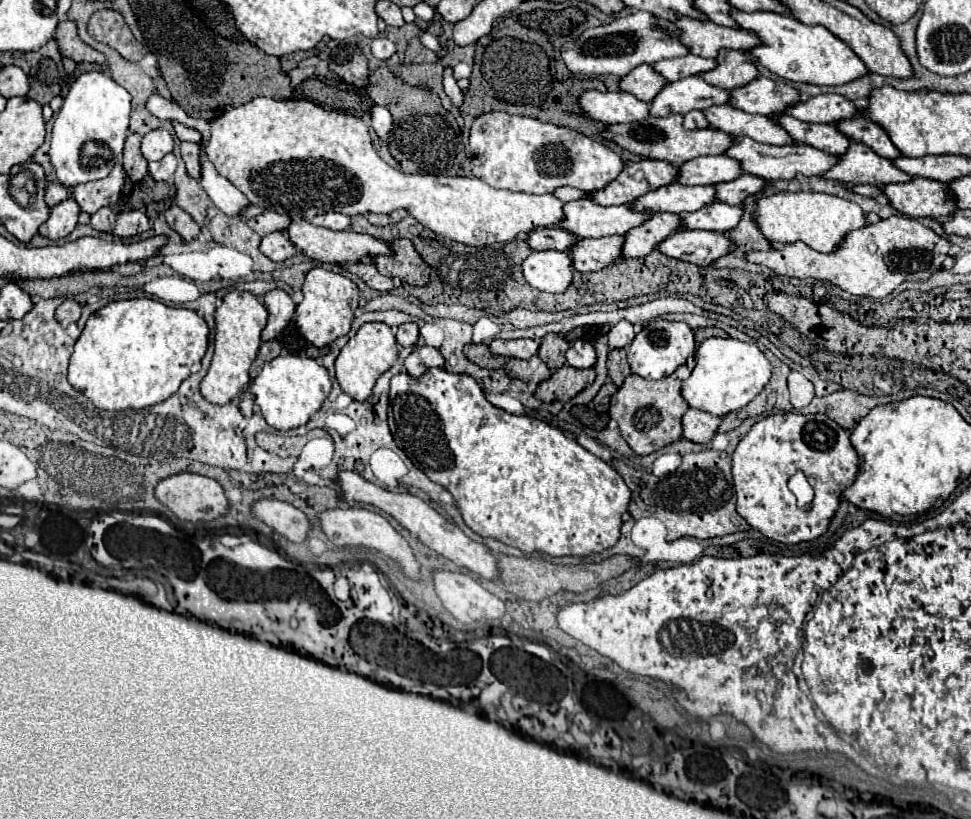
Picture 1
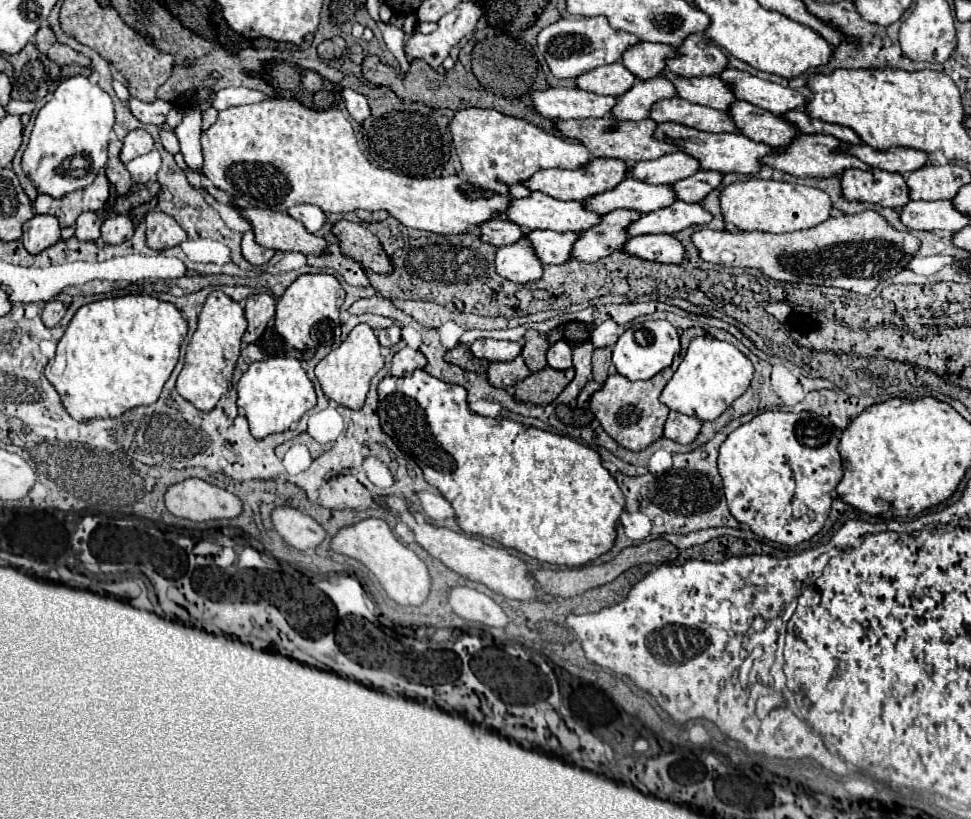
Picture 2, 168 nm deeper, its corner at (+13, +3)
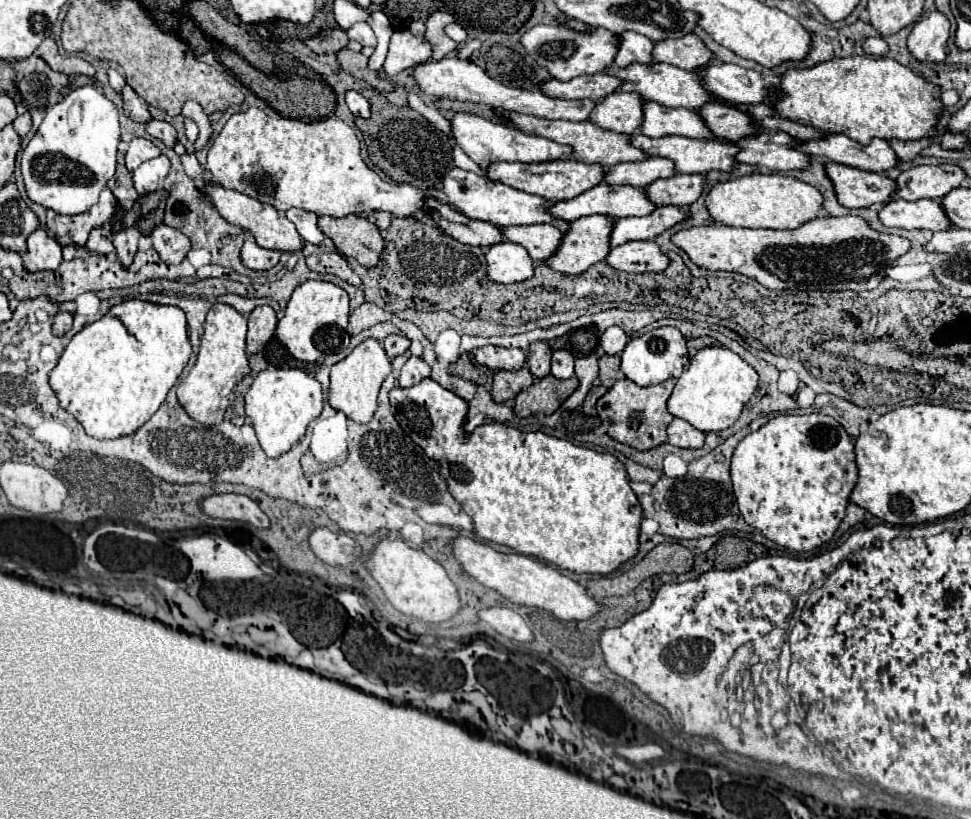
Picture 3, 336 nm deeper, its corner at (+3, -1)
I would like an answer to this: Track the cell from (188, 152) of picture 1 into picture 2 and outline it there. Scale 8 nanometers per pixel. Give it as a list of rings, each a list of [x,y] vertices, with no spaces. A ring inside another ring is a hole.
[[[160,128],[160,142],[170,154],[176,154],[180,150],[178,148],[178,138],[176,138],[174,130],[170,130],[170,128]]]

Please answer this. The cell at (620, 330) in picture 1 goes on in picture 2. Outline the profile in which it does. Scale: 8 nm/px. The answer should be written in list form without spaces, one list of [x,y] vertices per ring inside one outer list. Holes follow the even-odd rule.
[[[606,320],[598,324],[592,332],[592,344],[594,348],[612,348],[620,336],[620,326],[614,320]]]

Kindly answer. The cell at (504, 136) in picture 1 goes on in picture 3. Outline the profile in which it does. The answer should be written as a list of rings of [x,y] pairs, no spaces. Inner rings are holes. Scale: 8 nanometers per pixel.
[[[458,112],[454,114],[452,120],[452,134],[456,138],[456,144],[486,172],[490,164],[496,162],[524,162],[524,164],[534,164],[534,162],[552,162],[552,160],[568,160],[572,156],[572,148],[558,144],[554,140],[534,136],[534,134],[524,134],[516,128],[504,126],[504,124],[494,124],[492,120],[486,120],[476,114],[464,114]]]

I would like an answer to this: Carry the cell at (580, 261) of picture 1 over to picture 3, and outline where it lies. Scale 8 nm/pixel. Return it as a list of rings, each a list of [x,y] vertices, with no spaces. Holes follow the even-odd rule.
[[[550,224],[508,226],[500,230],[506,240],[524,246],[532,256],[534,264],[542,264],[548,258],[552,258],[556,254],[556,248],[560,248],[560,240],[564,238],[564,234]]]

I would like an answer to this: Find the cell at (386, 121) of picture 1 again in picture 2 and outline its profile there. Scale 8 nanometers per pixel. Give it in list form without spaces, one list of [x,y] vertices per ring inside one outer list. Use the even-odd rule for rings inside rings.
[[[346,87],[342,88],[342,98],[346,102],[346,110],[350,112],[350,116],[356,120],[356,122],[362,122],[366,116],[370,116],[370,108],[368,108],[368,102],[366,98]]]

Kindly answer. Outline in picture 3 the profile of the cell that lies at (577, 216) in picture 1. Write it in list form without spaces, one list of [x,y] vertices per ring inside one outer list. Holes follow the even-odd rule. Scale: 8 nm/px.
[[[454,168],[444,176],[442,192],[448,196],[450,204],[458,206],[458,210],[464,216],[474,218],[474,220],[492,222],[492,224],[496,224],[500,228],[524,226],[524,224],[552,224],[552,226],[560,228],[562,232],[568,232],[570,222],[556,220],[556,216],[552,216],[552,212],[548,212],[548,208],[552,208],[552,202],[548,202],[548,200],[544,200],[542,196],[536,196],[536,194],[514,190],[512,186],[506,186],[502,182],[488,180],[486,176],[466,172],[462,168]]]

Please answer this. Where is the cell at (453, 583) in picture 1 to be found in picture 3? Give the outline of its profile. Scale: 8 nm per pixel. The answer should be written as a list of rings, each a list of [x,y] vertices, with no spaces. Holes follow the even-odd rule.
[[[492,606],[492,608],[482,608],[478,612],[478,618],[492,626],[496,632],[500,632],[502,636],[516,640],[516,642],[528,642],[532,640],[532,632],[528,628],[528,624],[520,618],[518,612],[506,608],[506,606]]]

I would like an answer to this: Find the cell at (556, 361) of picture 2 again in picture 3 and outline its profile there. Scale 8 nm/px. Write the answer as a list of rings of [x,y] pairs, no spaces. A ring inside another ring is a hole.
[[[556,350],[552,356],[552,376],[572,378],[574,376],[574,356],[568,350]]]

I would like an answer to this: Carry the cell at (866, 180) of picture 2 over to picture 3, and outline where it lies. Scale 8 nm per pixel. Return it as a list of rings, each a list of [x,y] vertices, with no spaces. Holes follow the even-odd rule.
[[[828,164],[828,178],[836,188],[838,202],[844,208],[868,208],[872,204],[888,204],[896,192],[896,182],[884,174],[850,168],[844,164]]]

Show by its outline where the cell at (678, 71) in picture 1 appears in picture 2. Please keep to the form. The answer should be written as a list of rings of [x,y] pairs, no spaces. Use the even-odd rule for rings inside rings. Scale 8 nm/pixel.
[[[636,42],[622,52],[620,62],[642,80],[650,80],[658,76],[660,70],[666,68],[666,56],[674,56],[674,48],[658,42]]]

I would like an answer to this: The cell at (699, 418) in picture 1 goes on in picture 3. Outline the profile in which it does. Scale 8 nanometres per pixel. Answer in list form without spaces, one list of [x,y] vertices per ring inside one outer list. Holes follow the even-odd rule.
[[[674,418],[668,426],[668,442],[678,448],[702,448],[706,434],[696,430],[686,420]]]

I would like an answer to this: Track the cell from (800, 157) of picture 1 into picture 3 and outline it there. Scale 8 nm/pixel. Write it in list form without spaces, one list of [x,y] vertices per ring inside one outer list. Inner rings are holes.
[[[640,130],[632,134],[632,144],[636,148],[642,148],[650,156],[660,156],[660,158],[670,158],[676,166],[678,174],[704,174],[710,170],[720,170],[720,172],[732,172],[738,162],[736,162],[736,152],[740,152],[738,144],[732,142],[722,142],[722,140],[696,140],[696,138],[686,138],[686,136],[662,136],[662,138],[650,138],[644,136]]]

